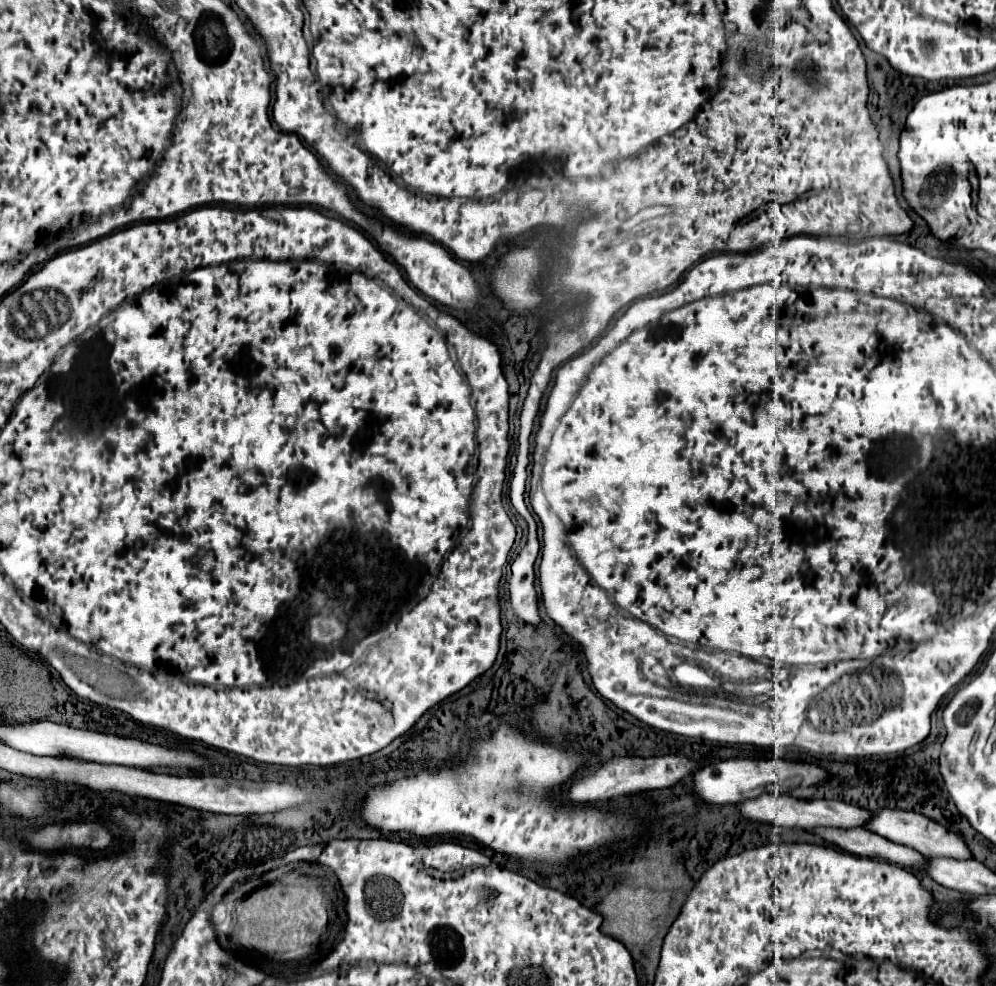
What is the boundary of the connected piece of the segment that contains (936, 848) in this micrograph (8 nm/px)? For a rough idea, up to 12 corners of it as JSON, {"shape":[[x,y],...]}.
{"shape":[[880,809],[862,825],[922,855],[966,859],[966,843],[926,815]]}

